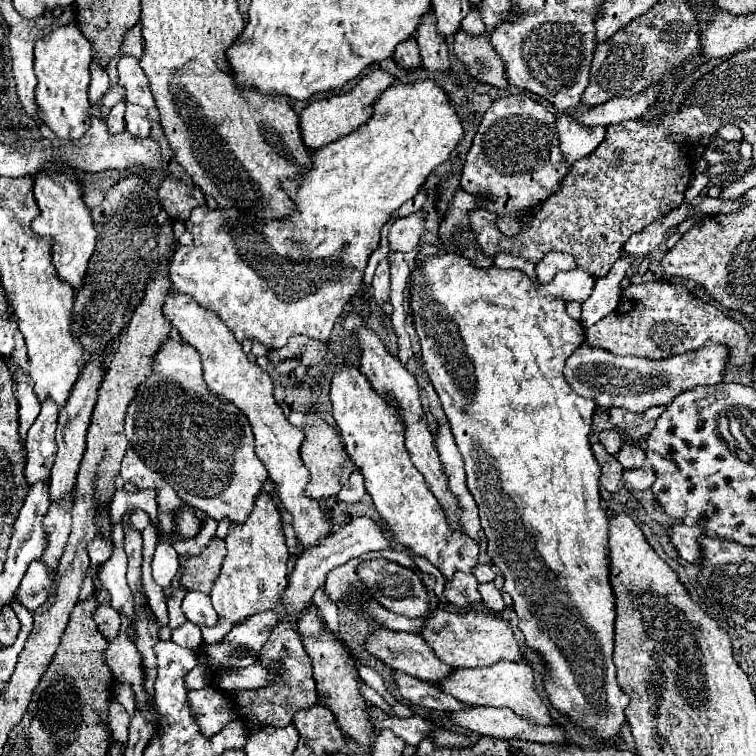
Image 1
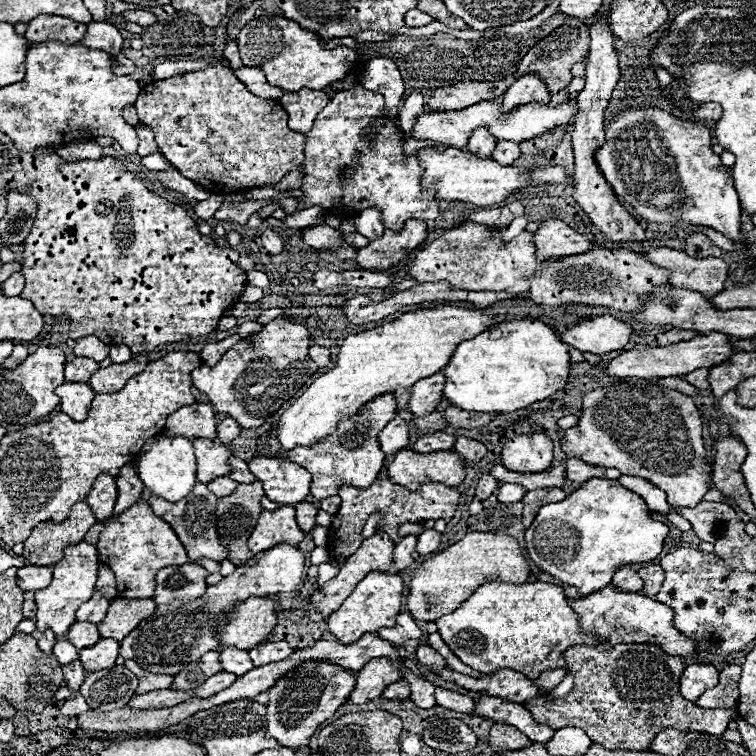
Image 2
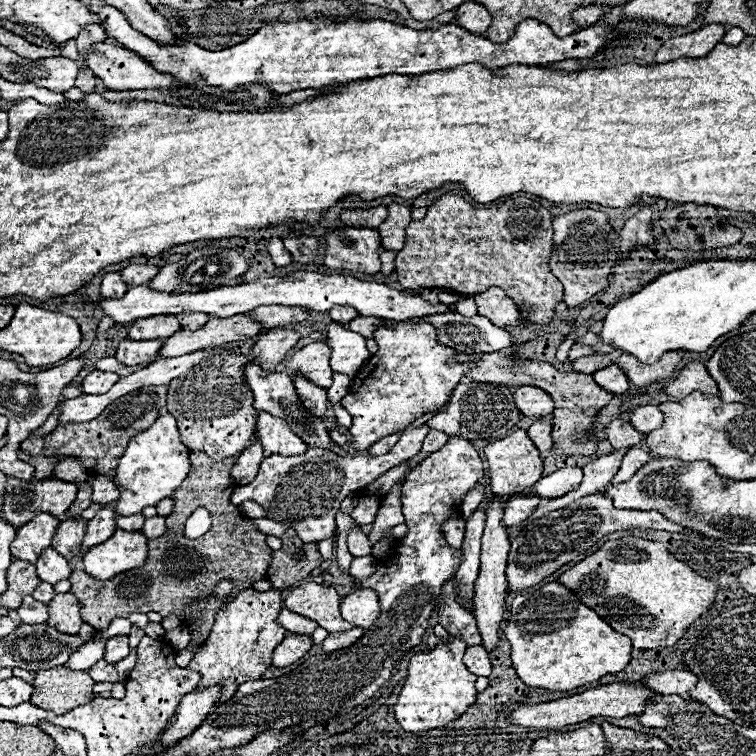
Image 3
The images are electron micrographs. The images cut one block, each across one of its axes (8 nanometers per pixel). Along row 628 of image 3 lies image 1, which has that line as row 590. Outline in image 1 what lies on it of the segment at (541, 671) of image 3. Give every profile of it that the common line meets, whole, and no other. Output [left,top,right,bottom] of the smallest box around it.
[412,250,630,740]

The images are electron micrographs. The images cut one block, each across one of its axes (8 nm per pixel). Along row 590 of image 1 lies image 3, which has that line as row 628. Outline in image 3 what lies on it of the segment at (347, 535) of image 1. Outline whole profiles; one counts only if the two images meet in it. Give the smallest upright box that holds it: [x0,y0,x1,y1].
[278,608,318,634]

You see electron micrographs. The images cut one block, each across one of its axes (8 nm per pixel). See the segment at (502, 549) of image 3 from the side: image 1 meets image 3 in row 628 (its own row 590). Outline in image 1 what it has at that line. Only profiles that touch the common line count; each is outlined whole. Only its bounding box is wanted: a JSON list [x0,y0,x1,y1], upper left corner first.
[480,582,504,612]

